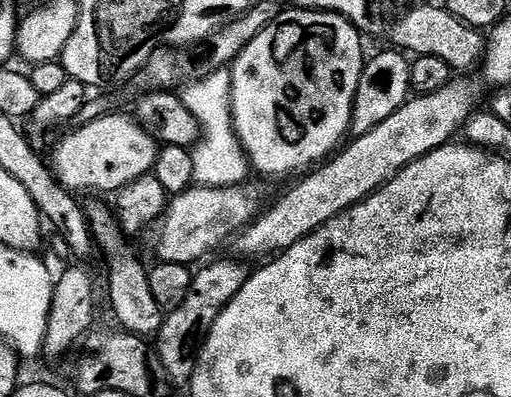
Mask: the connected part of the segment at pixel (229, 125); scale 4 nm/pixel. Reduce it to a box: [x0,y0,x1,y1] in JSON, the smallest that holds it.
[181,68,252,188]

